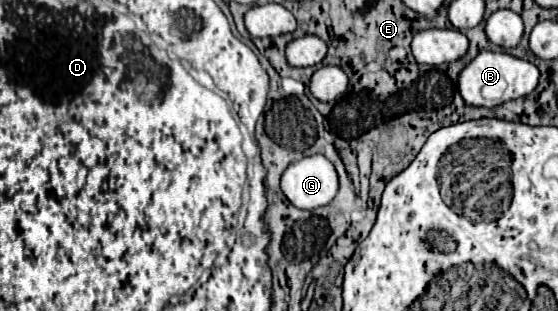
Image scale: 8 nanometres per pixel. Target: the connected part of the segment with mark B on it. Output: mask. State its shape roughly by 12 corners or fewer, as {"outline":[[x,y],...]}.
{"outline":[[481,50],[459,74],[469,106],[535,90],[535,64]]}

